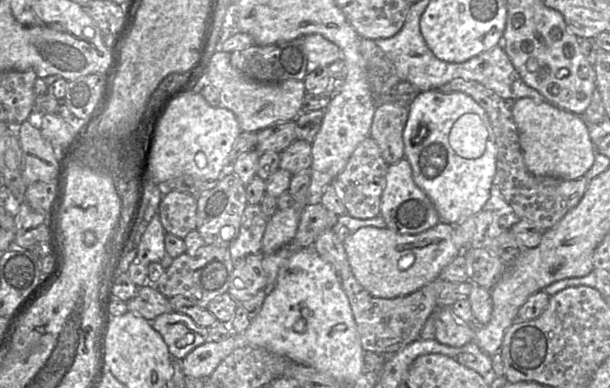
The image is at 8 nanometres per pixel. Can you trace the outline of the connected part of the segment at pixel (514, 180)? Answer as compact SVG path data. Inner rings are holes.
M462 78L453 79L439 89L433 90L439 90L443 93L463 92L472 97L487 112L496 136L497 145L497 169L493 184L499 187L506 202L521 219L527 219L547 231L554 227L571 209L579 204L590 182L585 177L575 180L563 180L550 176L538 176L529 171L524 161L519 132L512 114L510 102L507 102L493 90L488 89L481 83Z

